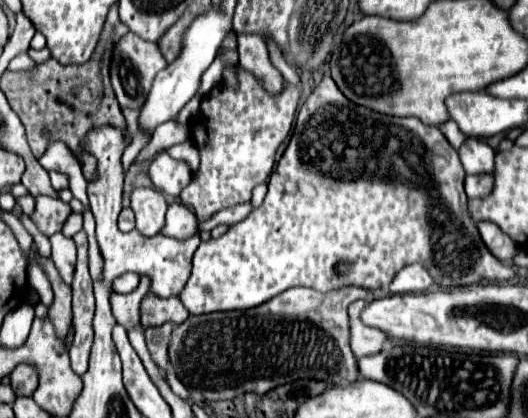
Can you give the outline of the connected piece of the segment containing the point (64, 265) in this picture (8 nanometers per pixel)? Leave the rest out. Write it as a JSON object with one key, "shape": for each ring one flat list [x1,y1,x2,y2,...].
{"shape":[[62,233,52,235,52,261,56,263,56,269,60,271,60,277,64,283,72,283,74,265,76,265,76,245,72,239,64,237]]}

